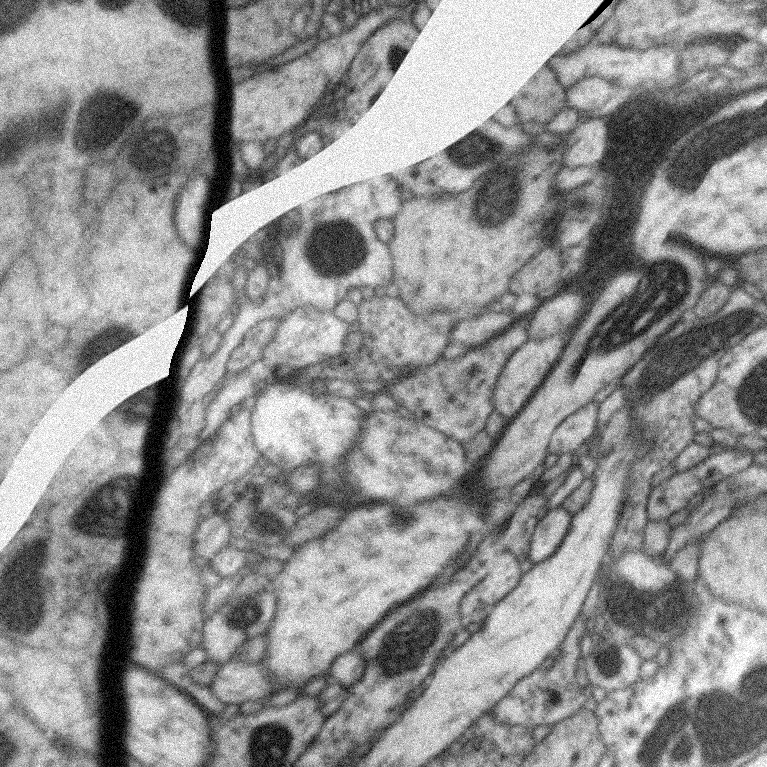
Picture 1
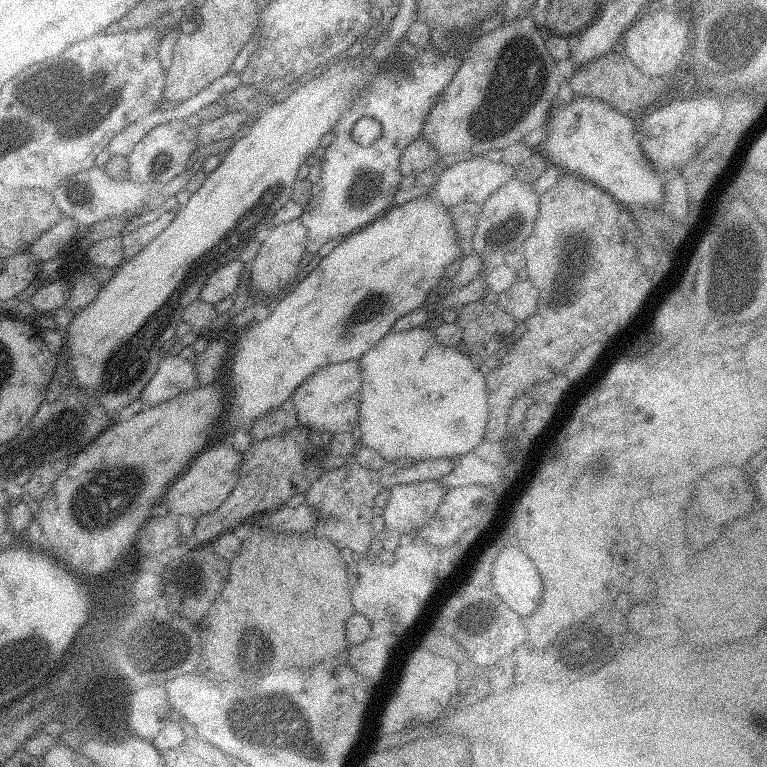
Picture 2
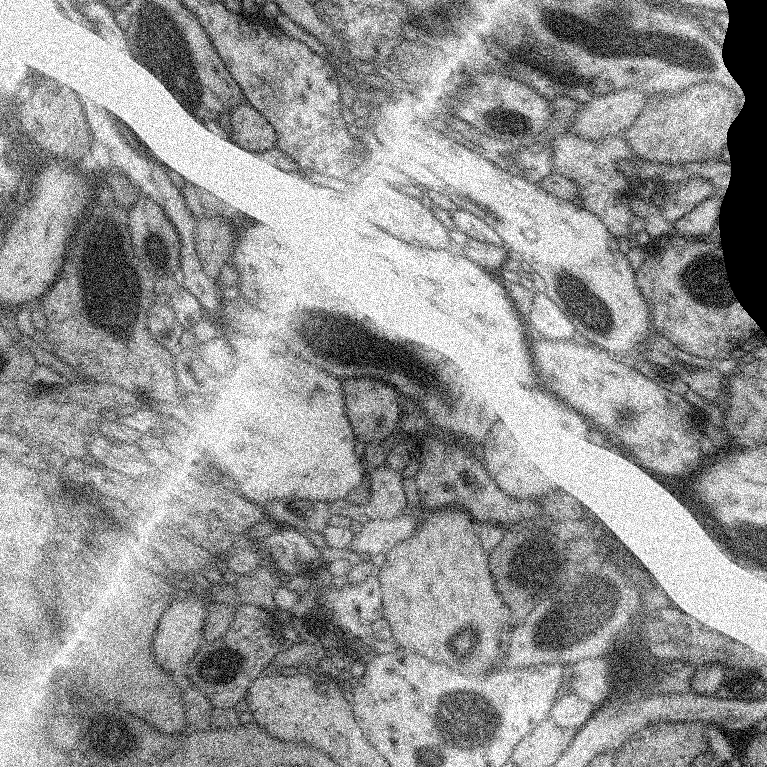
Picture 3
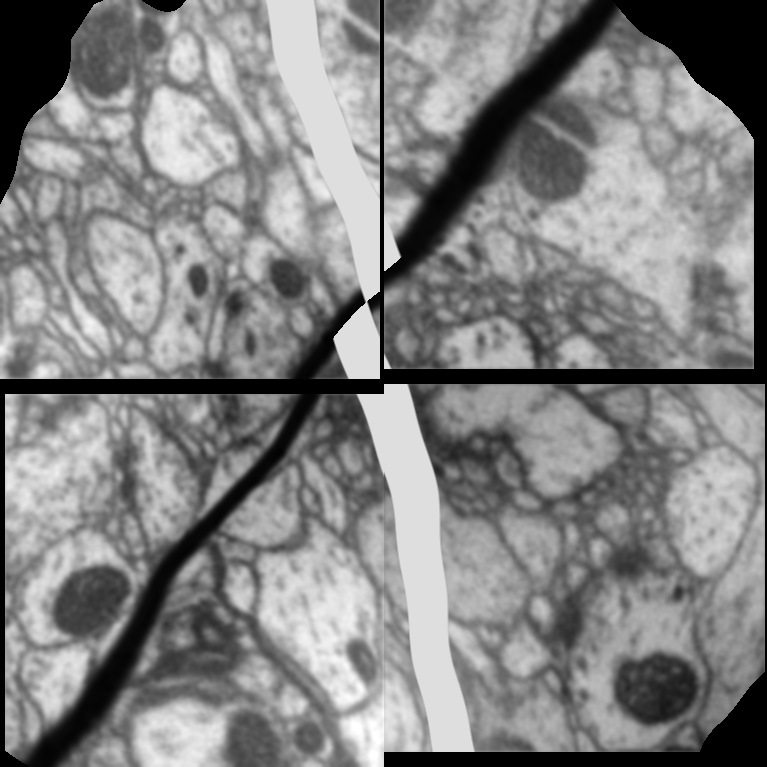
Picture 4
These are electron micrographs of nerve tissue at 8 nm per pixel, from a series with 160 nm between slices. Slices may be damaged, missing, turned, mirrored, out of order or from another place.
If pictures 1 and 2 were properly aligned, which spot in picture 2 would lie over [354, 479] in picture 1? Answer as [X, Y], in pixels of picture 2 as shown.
[389, 360]

